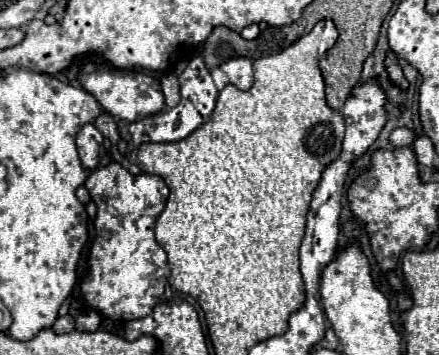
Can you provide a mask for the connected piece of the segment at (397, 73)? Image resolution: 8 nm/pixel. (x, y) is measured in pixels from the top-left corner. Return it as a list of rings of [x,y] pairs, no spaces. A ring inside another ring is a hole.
[[[389,52],[389,54],[387,54],[385,64],[387,64],[387,70],[389,70],[389,78],[391,78],[395,84],[399,84],[401,88],[407,88],[409,84],[407,84],[407,80],[405,80],[405,76],[403,76],[403,72],[401,72],[401,68],[399,68],[397,58],[395,58],[395,54],[393,54],[393,52]]]

